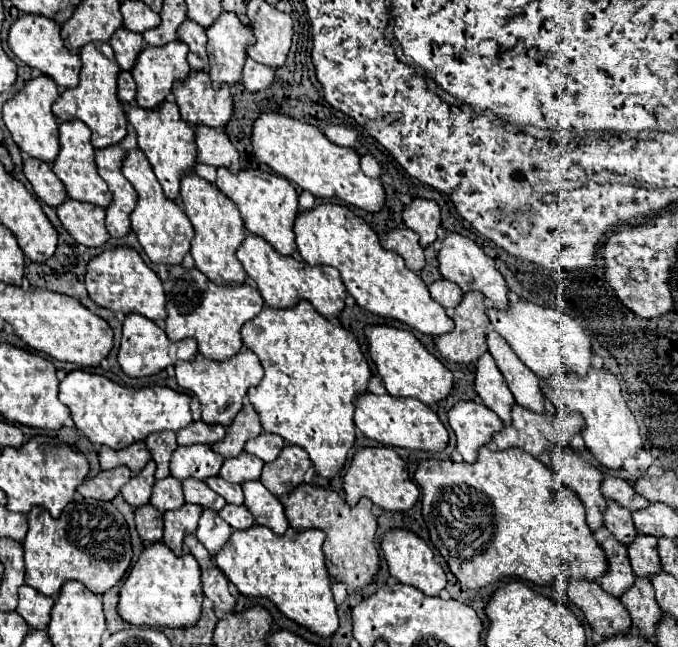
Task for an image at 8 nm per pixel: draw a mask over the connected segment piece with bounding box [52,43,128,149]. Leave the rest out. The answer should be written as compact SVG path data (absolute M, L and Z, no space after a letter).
M90 43L90 47L82 47L82 71L80 83L76 89L66 89L58 101L54 103L52 111L60 121L74 121L80 119L92 131L92 145L94 149L104 149L110 145L120 143L128 133L128 119L122 109L122 103L116 95L116 81L118 73L122 71L114 59L114 51L110 43Z

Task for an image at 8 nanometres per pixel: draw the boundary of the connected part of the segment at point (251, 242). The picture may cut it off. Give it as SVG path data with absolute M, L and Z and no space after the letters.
M248 235L236 255L248 277L256 281L256 287L266 305L276 309L288 309L304 299L326 319L336 319L342 313L348 293L338 269L326 265L308 265L304 261L296 261L294 257L284 257L274 251L274 247L270 247L264 239L258 239L258 235Z

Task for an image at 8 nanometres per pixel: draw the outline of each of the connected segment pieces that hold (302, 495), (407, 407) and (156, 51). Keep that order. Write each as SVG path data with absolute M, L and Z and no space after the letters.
M302 483L294 493L288 493L282 499L282 505L292 529L296 531L322 529L326 533L324 547L322 547L326 557L326 567L334 581L346 585L348 593L362 591L376 581L376 573L380 569L378 549L374 547L378 521L372 515L370 499L362 499L356 507L348 507L348 503L340 499L338 493Z
M364 393L358 397L356 401L356 413L354 413L354 425L372 441L378 441L384 447L402 447L402 449L410 449L410 451L432 451L438 453L448 445L448 431L442 425L442 421L438 419L438 415L424 403L416 401L416 399L394 399L392 395L374 395L374 393Z
M182 41L168 43L166 47L146 47L142 51L142 55L138 55L138 63L132 69L134 81L138 85L138 95L136 95L138 107L154 109L166 101L166 97L172 91L172 85L176 81L184 81L190 73L190 65L186 61L186 55L188 55L188 47Z

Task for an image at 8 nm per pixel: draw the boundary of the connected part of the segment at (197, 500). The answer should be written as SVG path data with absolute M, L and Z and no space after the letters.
M184 479L182 487L184 487L186 503L194 503L212 511L220 511L226 505L226 501L218 493L210 491L210 487L198 479Z

